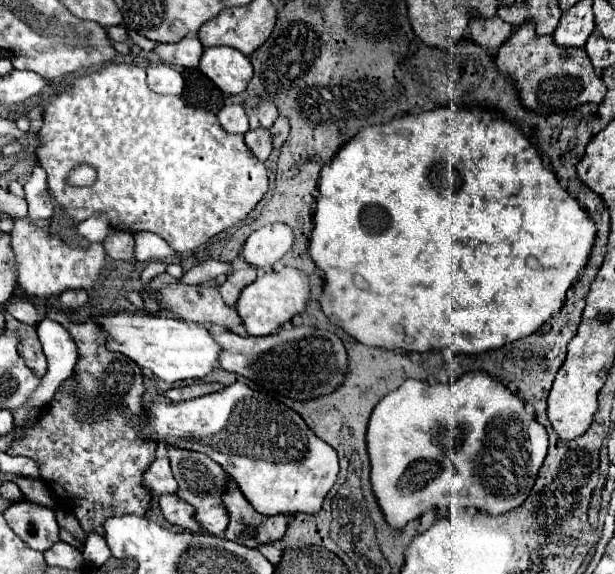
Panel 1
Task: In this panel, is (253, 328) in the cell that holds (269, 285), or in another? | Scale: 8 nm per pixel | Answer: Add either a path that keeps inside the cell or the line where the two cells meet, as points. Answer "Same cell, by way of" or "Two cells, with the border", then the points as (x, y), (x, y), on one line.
Same cell, by way of (272, 322)

